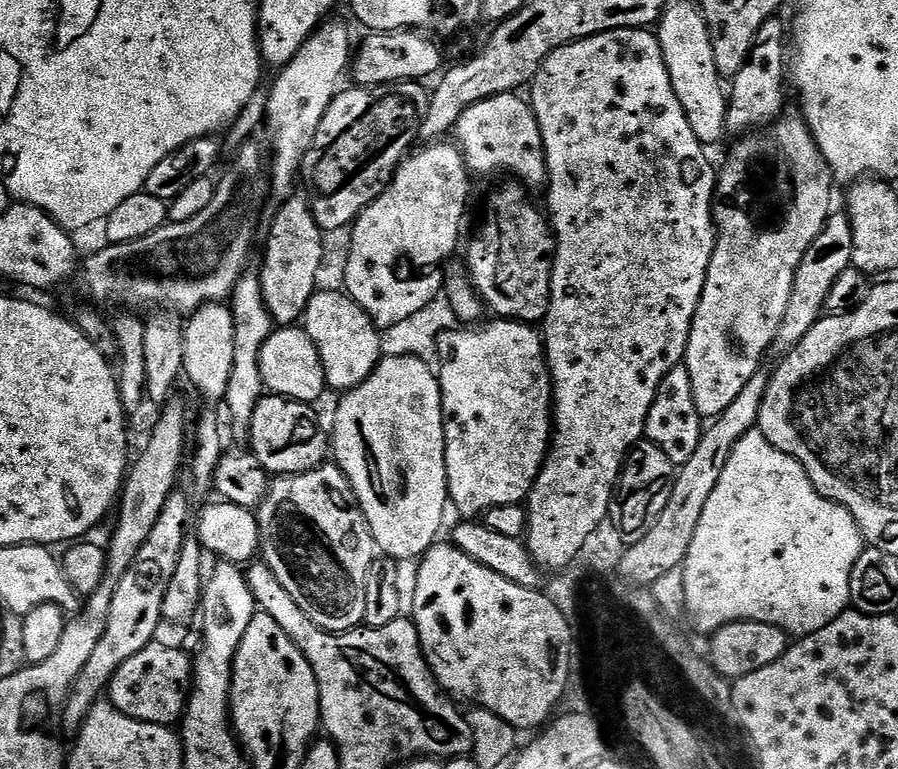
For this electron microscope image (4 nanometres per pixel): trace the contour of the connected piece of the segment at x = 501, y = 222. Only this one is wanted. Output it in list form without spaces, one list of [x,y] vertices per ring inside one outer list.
[[[512,178],[509,179],[509,181],[509,184],[502,185],[501,188],[489,198],[488,217],[484,220],[484,229],[481,230],[480,237],[478,237],[477,240],[474,241],[468,248],[468,268],[472,271],[472,273],[470,273],[470,279],[476,291],[480,293],[480,299],[484,301],[485,305],[487,305],[491,311],[492,308],[496,311],[495,315],[497,317],[505,320],[520,320],[524,324],[536,326],[543,321],[544,315],[548,313],[548,307],[552,301],[552,263],[556,258],[556,237],[554,235],[554,229],[550,223],[549,217],[545,215],[542,208],[542,213],[540,213],[539,206],[536,205],[530,197],[528,197],[529,189],[525,187],[519,179]]]

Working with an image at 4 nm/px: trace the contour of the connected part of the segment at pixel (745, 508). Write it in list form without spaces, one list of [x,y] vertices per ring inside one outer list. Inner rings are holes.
[[[753,430],[745,434],[734,446],[726,468],[722,471],[722,478],[719,478],[713,494],[707,499],[706,508],[698,521],[693,541],[682,567],[662,576],[654,585],[651,585],[650,589],[663,606],[684,601],[685,606],[688,607],[689,618],[696,623],[696,628],[700,632],[715,634],[721,628],[728,627],[729,624],[737,624],[739,620],[753,620],[754,622],[773,624],[787,630],[793,637],[799,638],[822,630],[822,626],[834,622],[834,618],[849,611],[850,578],[854,570],[854,562],[858,562],[865,547],[866,541],[860,534],[860,528],[856,525],[856,519],[852,516],[852,512],[846,510],[841,504],[836,504],[833,500],[820,496],[816,487],[810,482],[806,470],[794,457],[787,456],[782,450],[775,448],[759,430]]]

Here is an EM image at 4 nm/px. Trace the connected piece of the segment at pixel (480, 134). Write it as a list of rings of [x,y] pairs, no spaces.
[[[507,92],[501,96],[495,96],[489,100],[478,102],[462,114],[462,118],[456,123],[455,135],[460,135],[458,139],[459,147],[464,153],[464,158],[468,162],[469,169],[480,172],[512,172],[513,177],[519,178],[525,185],[543,185],[548,175],[548,165],[544,162],[544,143],[540,126],[536,123],[536,116],[532,112],[531,103],[524,100],[520,94]]]

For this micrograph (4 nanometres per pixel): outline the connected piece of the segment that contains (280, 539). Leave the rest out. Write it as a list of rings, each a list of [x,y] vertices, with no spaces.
[[[325,462],[320,467],[297,476],[273,479],[268,497],[258,509],[262,537],[263,563],[272,567],[274,578],[282,582],[286,594],[302,606],[302,610],[328,632],[351,632],[364,624],[368,605],[368,579],[372,565],[378,559],[376,539],[360,509],[356,491],[335,463]]]

